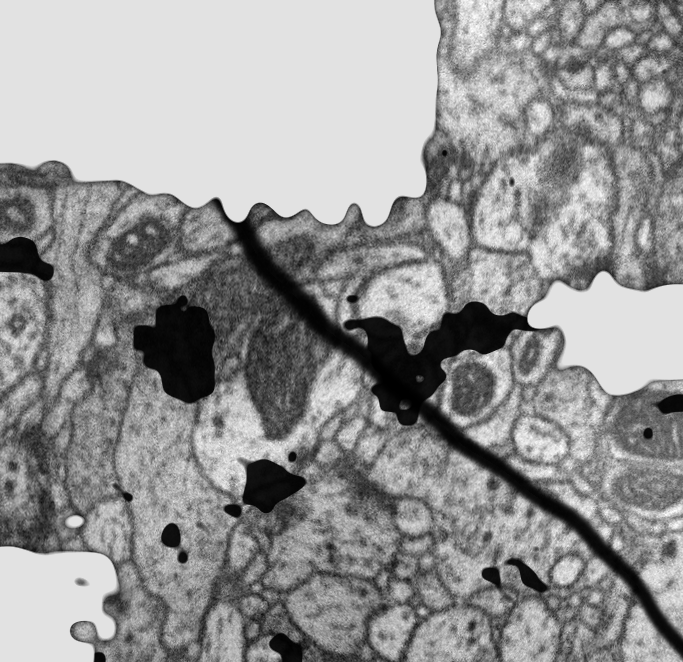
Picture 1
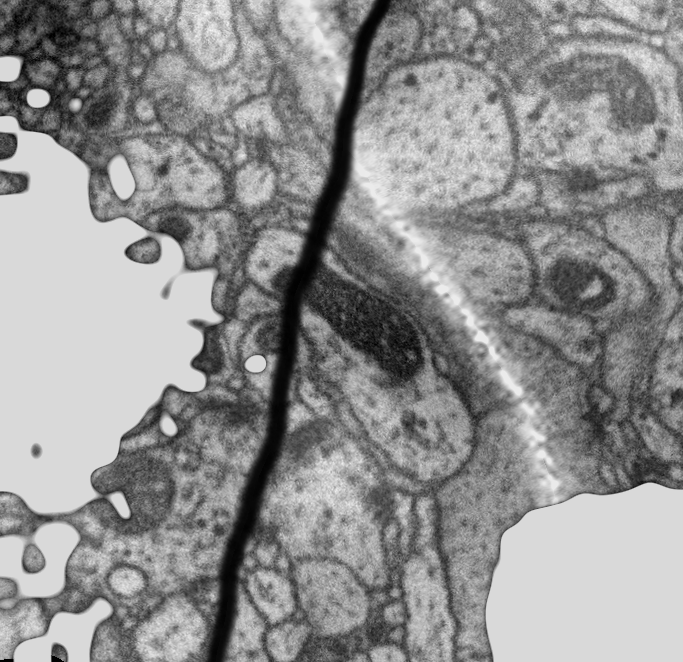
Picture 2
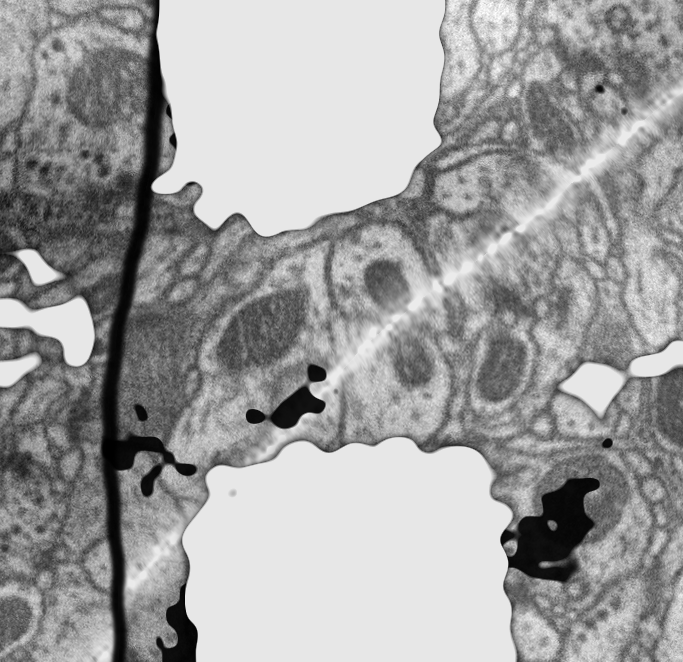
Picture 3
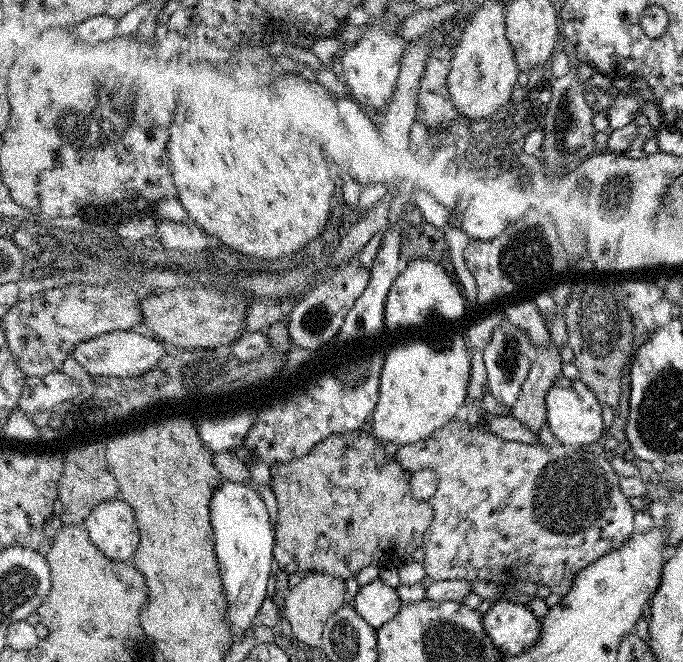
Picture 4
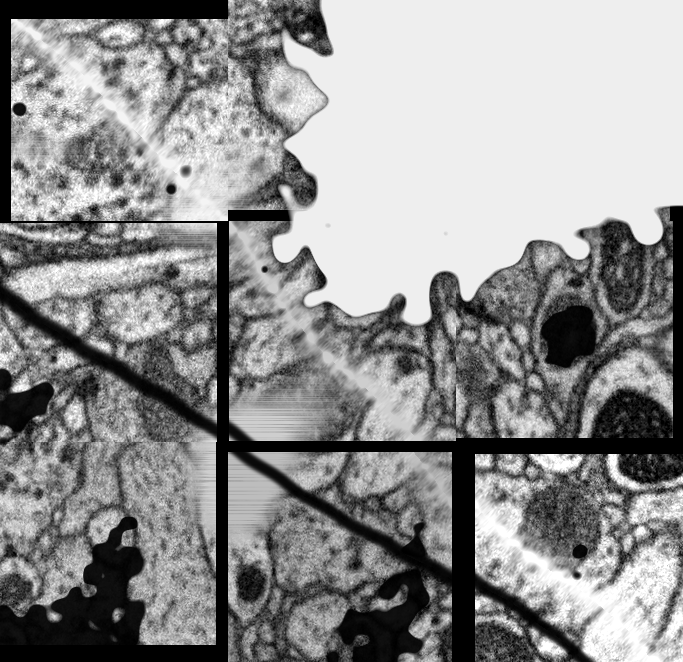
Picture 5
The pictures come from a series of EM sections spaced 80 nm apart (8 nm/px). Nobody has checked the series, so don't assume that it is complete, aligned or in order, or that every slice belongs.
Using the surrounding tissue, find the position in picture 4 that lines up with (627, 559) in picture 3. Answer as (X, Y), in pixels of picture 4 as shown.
(615, 546)

